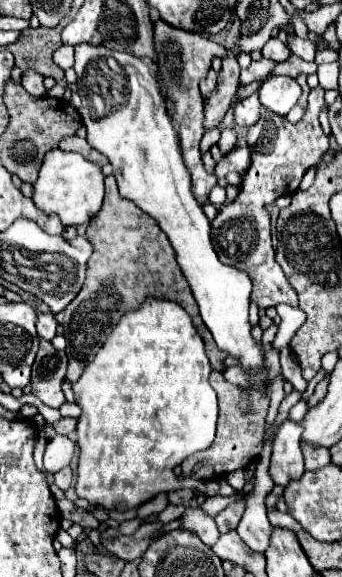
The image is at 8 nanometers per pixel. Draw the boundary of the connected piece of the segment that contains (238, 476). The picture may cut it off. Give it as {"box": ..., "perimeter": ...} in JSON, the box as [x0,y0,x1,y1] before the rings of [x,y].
{"box":[226,469,246,491],"perimeter":[[[238,469],[226,476],[226,481],[237,491],[241,491],[246,483],[245,470]]]}

